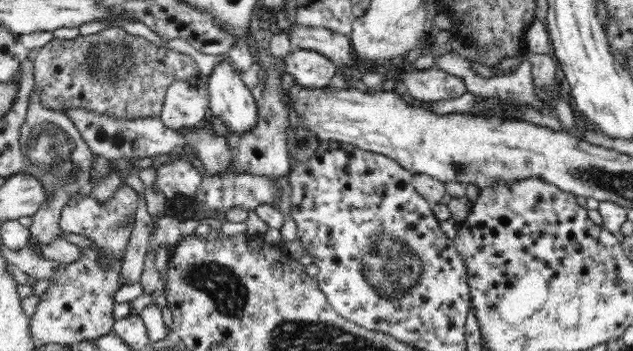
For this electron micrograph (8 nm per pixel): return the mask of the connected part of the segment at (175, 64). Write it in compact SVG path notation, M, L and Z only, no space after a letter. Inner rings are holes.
M122 28L118 38L118 42L110 42L109 48L102 42L106 40L106 34L100 31L71 40L56 37L37 49L33 55L34 89L40 90L42 106L60 112L68 107L78 107L113 117L160 119L170 84L199 76L198 65L190 55L156 46ZM136 50L147 55L145 62L142 58L134 58Z

